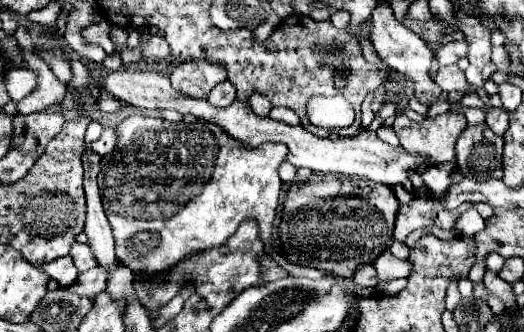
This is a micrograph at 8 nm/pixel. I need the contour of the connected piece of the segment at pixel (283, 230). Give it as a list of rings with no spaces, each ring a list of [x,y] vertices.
[[[312,175],[308,181],[292,183],[284,201],[284,215],[280,223],[280,241],[284,245],[284,257],[302,267],[316,267],[320,271],[332,271],[344,277],[352,277],[360,265],[374,263],[394,241],[394,219],[398,215],[398,199],[388,185],[370,183],[366,179],[350,179],[346,175]]]

